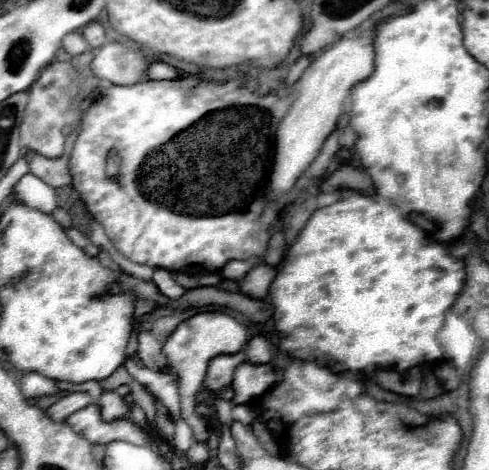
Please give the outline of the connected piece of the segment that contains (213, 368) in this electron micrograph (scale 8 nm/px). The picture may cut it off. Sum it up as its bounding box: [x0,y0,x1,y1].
[204,352,244,398]

